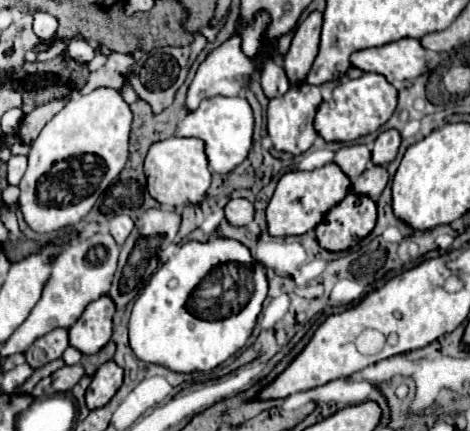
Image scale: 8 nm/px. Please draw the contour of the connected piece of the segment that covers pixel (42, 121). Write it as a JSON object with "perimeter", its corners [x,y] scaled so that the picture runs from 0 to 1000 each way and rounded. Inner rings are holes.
{"perimeter":[[[151,213],[147,223],[138,223],[138,227],[130,227],[130,232],[109,232],[104,241],[79,246],[66,265],[57,265],[57,269],[49,274],[45,292],[40,292],[40,306],[36,306],[36,316],[45,320],[45,329],[49,329],[49,334],[66,334],[66,329],[83,316],[83,306],[91,302],[91,292],[138,246],[138,232],[147,232],[147,227],[155,227],[155,223],[160,223],[160,213]]]}

